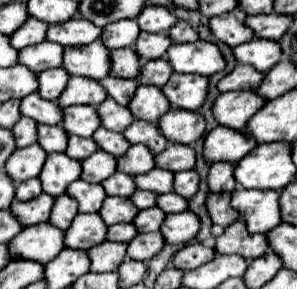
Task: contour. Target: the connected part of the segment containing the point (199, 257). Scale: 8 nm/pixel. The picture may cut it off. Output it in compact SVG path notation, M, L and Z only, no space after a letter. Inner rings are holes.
M190 243L184 245L172 259L174 267L186 271L186 269L196 269L202 263L212 261L212 257L216 257L216 249L214 247L206 247L202 243Z

